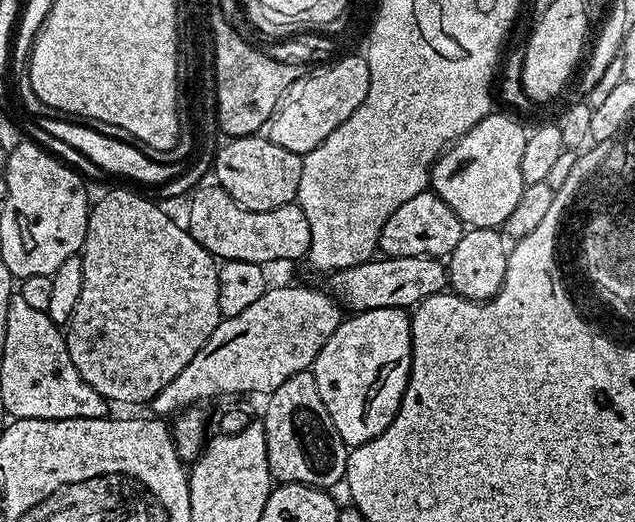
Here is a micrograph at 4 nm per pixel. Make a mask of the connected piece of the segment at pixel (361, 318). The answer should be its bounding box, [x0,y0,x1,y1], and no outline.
[310,309,412,447]

